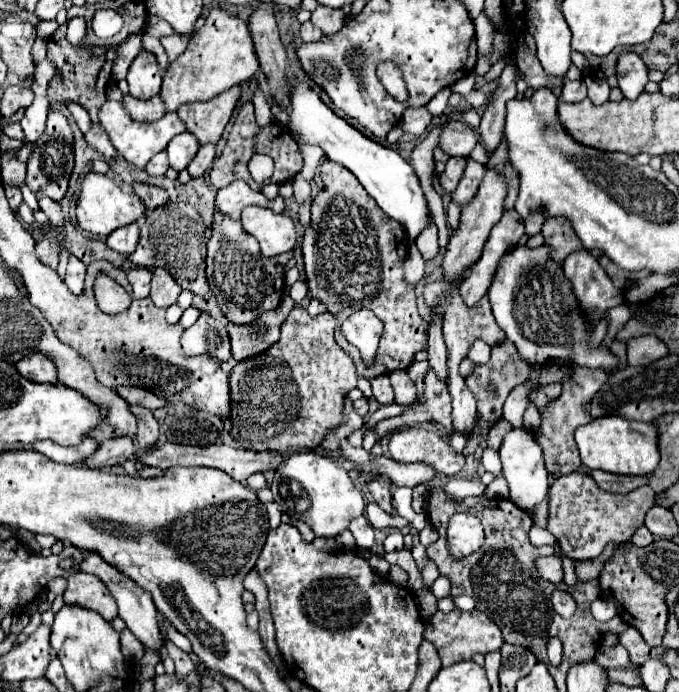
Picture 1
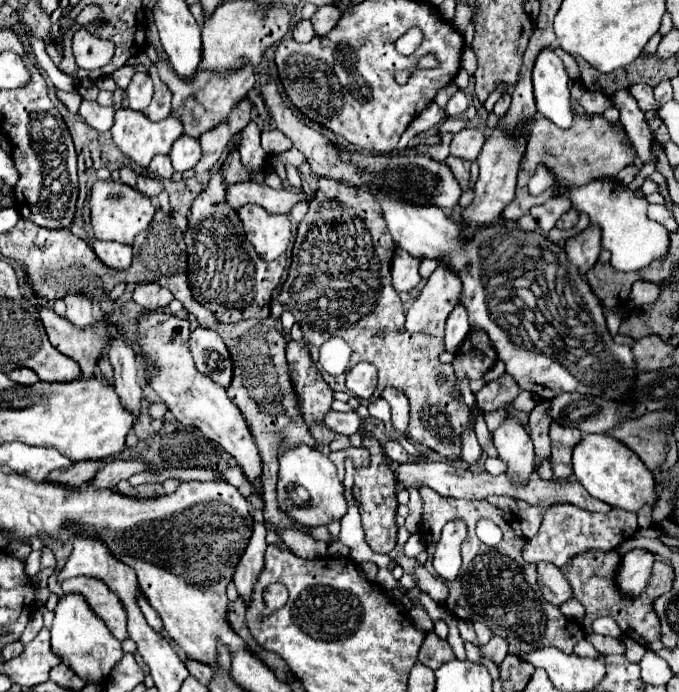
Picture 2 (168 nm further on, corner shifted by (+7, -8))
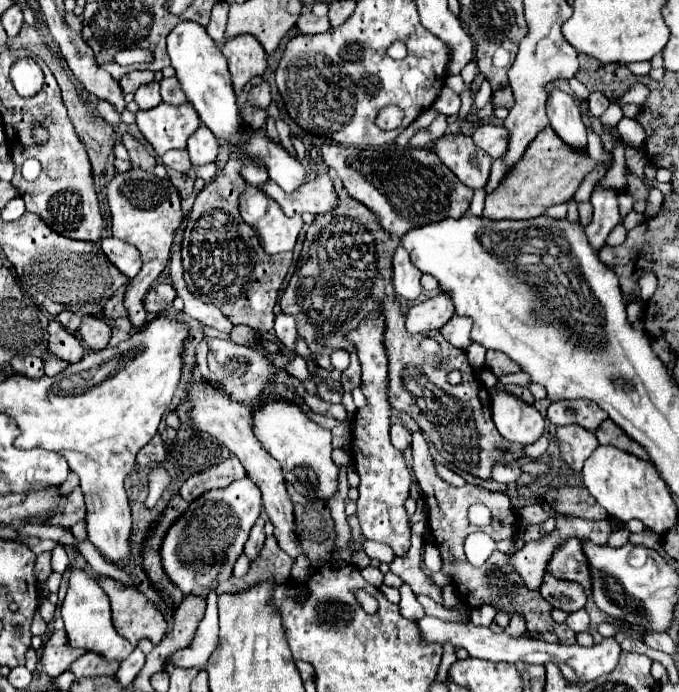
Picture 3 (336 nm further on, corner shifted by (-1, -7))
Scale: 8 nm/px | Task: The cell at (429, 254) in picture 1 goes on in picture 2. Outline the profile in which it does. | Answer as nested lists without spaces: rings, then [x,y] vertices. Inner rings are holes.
[[[404,250],[394,252],[392,284],[398,292],[408,292],[414,286],[418,286],[418,282],[422,280],[422,276],[418,274],[420,262],[422,260],[416,260],[416,256],[408,256],[408,252],[404,252]]]

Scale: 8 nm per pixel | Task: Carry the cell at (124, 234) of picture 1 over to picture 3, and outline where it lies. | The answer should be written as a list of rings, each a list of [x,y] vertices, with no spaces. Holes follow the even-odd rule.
[[[104,237],[100,241],[102,251],[106,253],[106,257],[120,269],[120,273],[124,273],[128,279],[134,279],[142,267],[140,261],[140,251],[136,251],[136,247],[132,247],[130,243],[124,243],[116,237]]]

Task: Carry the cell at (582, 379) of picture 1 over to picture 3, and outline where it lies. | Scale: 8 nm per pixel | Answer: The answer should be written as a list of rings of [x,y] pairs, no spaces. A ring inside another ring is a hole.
[[[578,425],[558,427],[556,437],[558,437],[558,447],[560,447],[560,453],[562,453],[562,459],[574,471],[582,471],[584,461],[600,445],[594,433],[586,431],[584,427],[578,427]]]

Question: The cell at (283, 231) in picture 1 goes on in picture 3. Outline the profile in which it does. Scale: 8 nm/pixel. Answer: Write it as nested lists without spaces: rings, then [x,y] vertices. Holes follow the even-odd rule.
[[[246,185],[240,195],[240,215],[256,231],[264,251],[272,255],[292,251],[304,225],[300,215],[286,217],[274,199],[264,195],[260,187],[252,185]]]

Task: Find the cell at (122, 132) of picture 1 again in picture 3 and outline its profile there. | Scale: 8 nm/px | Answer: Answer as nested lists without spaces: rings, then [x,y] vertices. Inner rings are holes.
[[[160,103],[154,109],[138,111],[136,123],[158,157],[162,157],[170,149],[186,149],[188,137],[200,127],[200,117],[190,103]]]

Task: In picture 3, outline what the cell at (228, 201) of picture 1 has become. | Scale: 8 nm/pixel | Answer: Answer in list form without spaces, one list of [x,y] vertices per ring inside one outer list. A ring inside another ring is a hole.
[[[326,173],[318,175],[312,181],[306,181],[292,195],[284,193],[276,183],[270,183],[270,181],[266,185],[262,185],[260,189],[264,189],[264,193],[270,195],[288,217],[292,217],[296,213],[300,215],[304,211],[308,211],[312,215],[320,215],[320,213],[334,211],[338,207],[338,193],[334,189],[332,179]]]

